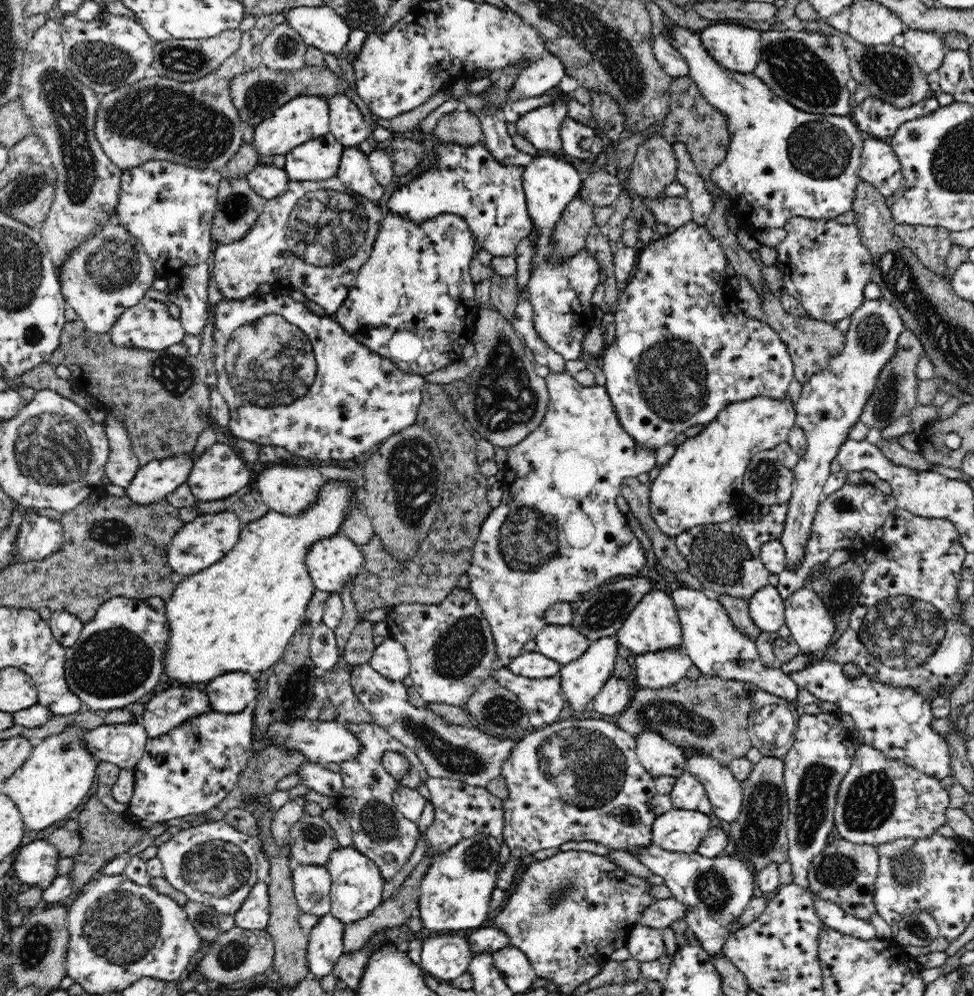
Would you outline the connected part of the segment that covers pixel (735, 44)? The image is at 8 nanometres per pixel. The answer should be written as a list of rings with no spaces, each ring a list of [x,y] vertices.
[[[715,22],[698,33],[718,64],[733,72],[752,73],[761,55],[761,32],[737,23]]]

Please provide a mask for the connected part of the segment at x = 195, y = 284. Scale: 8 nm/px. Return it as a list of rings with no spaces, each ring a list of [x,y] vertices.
[[[148,160],[148,162],[144,162],[142,166],[136,166],[136,168],[130,168],[130,170],[123,170],[119,201],[118,204],[116,204],[115,218],[117,218],[117,221],[120,223],[120,227],[124,227],[134,239],[140,241],[146,254],[150,257],[156,274],[159,278],[162,278],[162,280],[166,280],[166,284],[168,284],[165,293],[169,296],[169,300],[179,306],[181,310],[180,320],[182,321],[183,329],[186,333],[193,334],[194,336],[201,334],[206,324],[206,318],[208,318],[208,306],[210,305],[208,302],[208,282],[210,282],[210,264],[208,264],[208,258],[210,258],[210,254],[212,254],[213,240],[211,225],[217,204],[217,190],[222,177],[222,172],[214,171],[210,168],[202,170],[186,167],[182,164],[174,164],[168,160]]]

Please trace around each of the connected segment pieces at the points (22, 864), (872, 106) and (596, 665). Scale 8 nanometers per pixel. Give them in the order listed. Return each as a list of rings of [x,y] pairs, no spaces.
[[[46,840],[25,842],[13,861],[10,879],[23,882],[23,886],[38,885],[44,890],[57,876],[59,852]]]
[[[933,94],[915,106],[902,109],[869,96],[852,110],[851,119],[866,137],[886,138],[892,137],[904,122],[923,118],[938,108],[939,103]]]
[[[604,636],[599,640],[592,641],[588,650],[580,658],[562,666],[559,670],[562,695],[564,695],[564,701],[569,705],[565,714],[568,714],[569,709],[579,713],[586,710],[588,703],[591,700],[593,701],[594,697],[602,690],[602,687],[614,672],[618,646],[616,637]]]

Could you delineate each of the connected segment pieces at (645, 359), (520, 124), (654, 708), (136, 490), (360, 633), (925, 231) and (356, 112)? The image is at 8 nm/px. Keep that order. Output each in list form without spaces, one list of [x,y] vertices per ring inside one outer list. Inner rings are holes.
[[[694,221],[687,222],[681,228],[671,230],[665,237],[658,237],[653,244],[644,248],[637,256],[638,264],[635,267],[635,272],[629,278],[625,289],[621,291],[615,308],[615,340],[602,350],[601,365],[605,375],[605,387],[608,389],[612,403],[614,403],[616,415],[618,415],[622,427],[634,437],[634,441],[638,445],[648,449],[657,449],[668,445],[687,428],[709,423],[718,416],[723,408],[726,408],[727,404],[739,400],[748,400],[755,396],[768,396],[774,397],[774,399],[788,397],[788,386],[795,378],[794,363],[790,359],[788,347],[782,341],[782,337],[769,324],[766,324],[766,321],[754,319],[754,317],[744,314],[737,291],[730,287],[730,277],[726,275],[726,264],[729,261],[726,253],[705,226],[699,226]]]
[[[559,90],[553,93],[557,98],[554,105],[528,112],[528,115],[522,116],[516,122],[516,127],[518,134],[528,139],[536,150],[548,150],[548,152],[554,152],[554,156],[565,158],[560,139],[560,126],[568,116],[568,102],[572,98]]]
[[[701,675],[696,680],[686,676],[664,688],[634,688],[629,704],[630,708],[618,716],[616,726],[634,738],[642,731],[654,731],[678,745],[684,754],[698,749],[726,767],[735,758],[745,757],[753,747],[748,735],[752,694],[744,690],[742,681],[722,679],[716,675]]]
[[[192,452],[148,462],[138,469],[126,495],[142,505],[164,502],[175,488],[187,482],[196,459]]]
[[[360,621],[350,636],[342,658],[353,667],[368,663],[374,650],[374,623]]]
[[[897,224],[895,235],[922,261],[926,268],[950,280],[949,274],[944,270],[944,263],[954,245],[950,240],[950,232],[946,228]]]
[[[335,95],[328,99],[330,109],[329,133],[345,147],[356,147],[371,140],[369,124],[359,107],[347,95]]]

